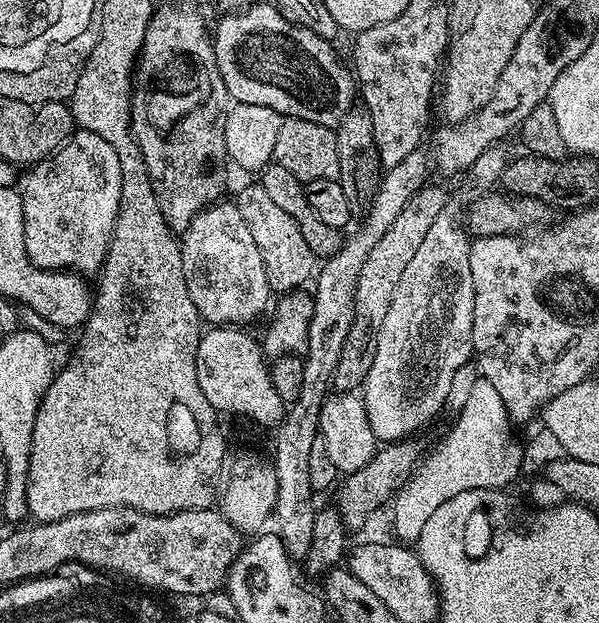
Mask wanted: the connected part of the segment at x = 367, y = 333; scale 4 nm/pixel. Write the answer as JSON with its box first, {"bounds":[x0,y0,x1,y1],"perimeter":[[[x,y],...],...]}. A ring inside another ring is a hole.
{"bounds":[332,184,448,392],"perimeter":[[[429,184],[420,189],[409,202],[404,205],[402,212],[390,224],[386,236],[370,248],[370,256],[366,256],[366,264],[362,264],[362,272],[358,274],[356,295],[354,296],[354,320],[350,324],[350,332],[346,344],[342,348],[342,356],[338,360],[335,372],[332,373],[332,386],[340,392],[352,392],[363,383],[370,372],[370,364],[374,364],[376,337],[382,328],[382,320],[386,320],[386,311],[390,308],[390,300],[394,296],[394,284],[402,277],[402,271],[414,252],[422,245],[422,239],[427,230],[434,225],[440,214],[445,213],[448,198],[444,190],[435,184]]]}

